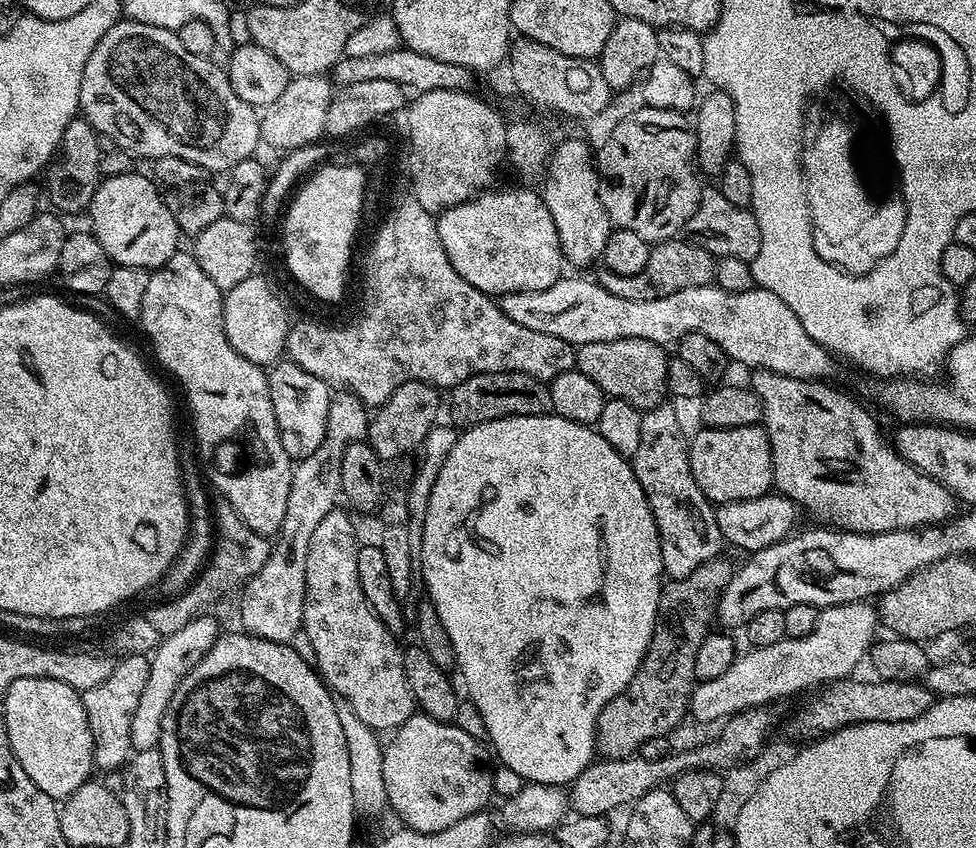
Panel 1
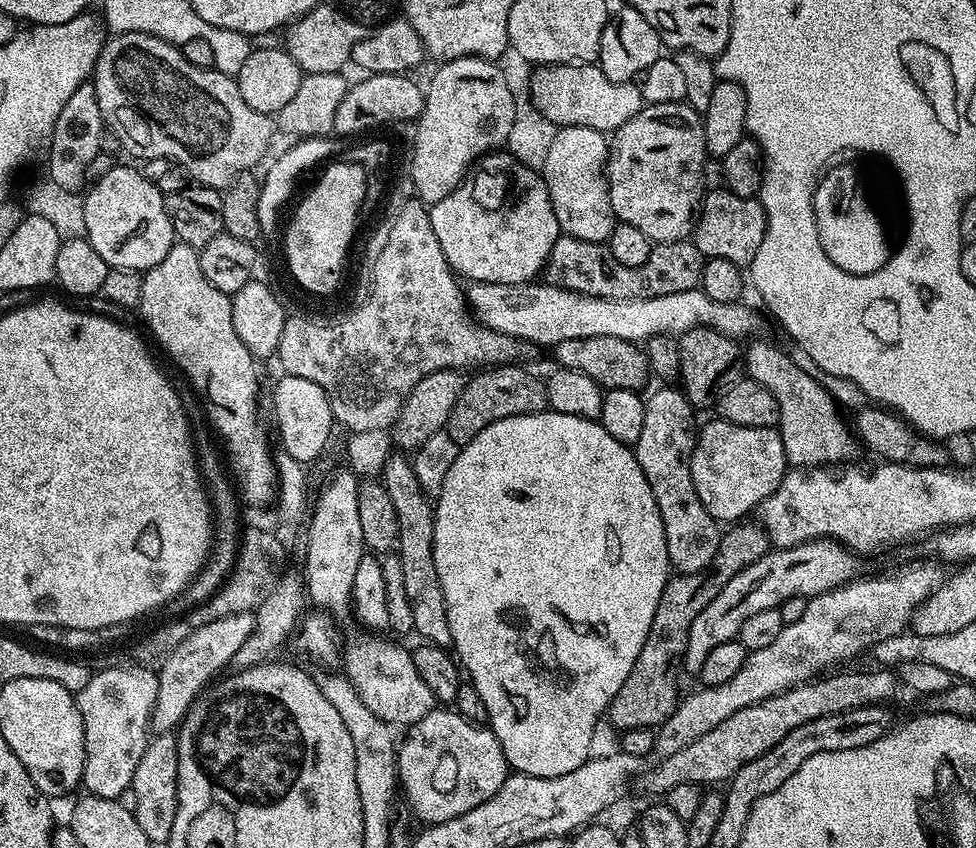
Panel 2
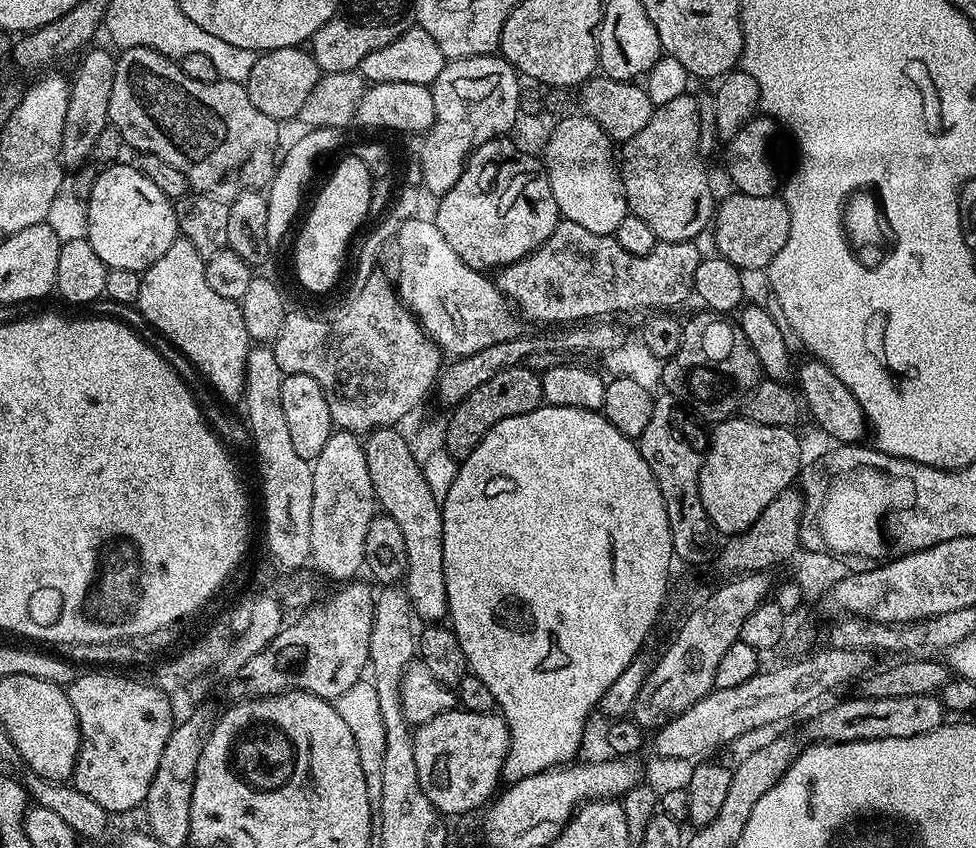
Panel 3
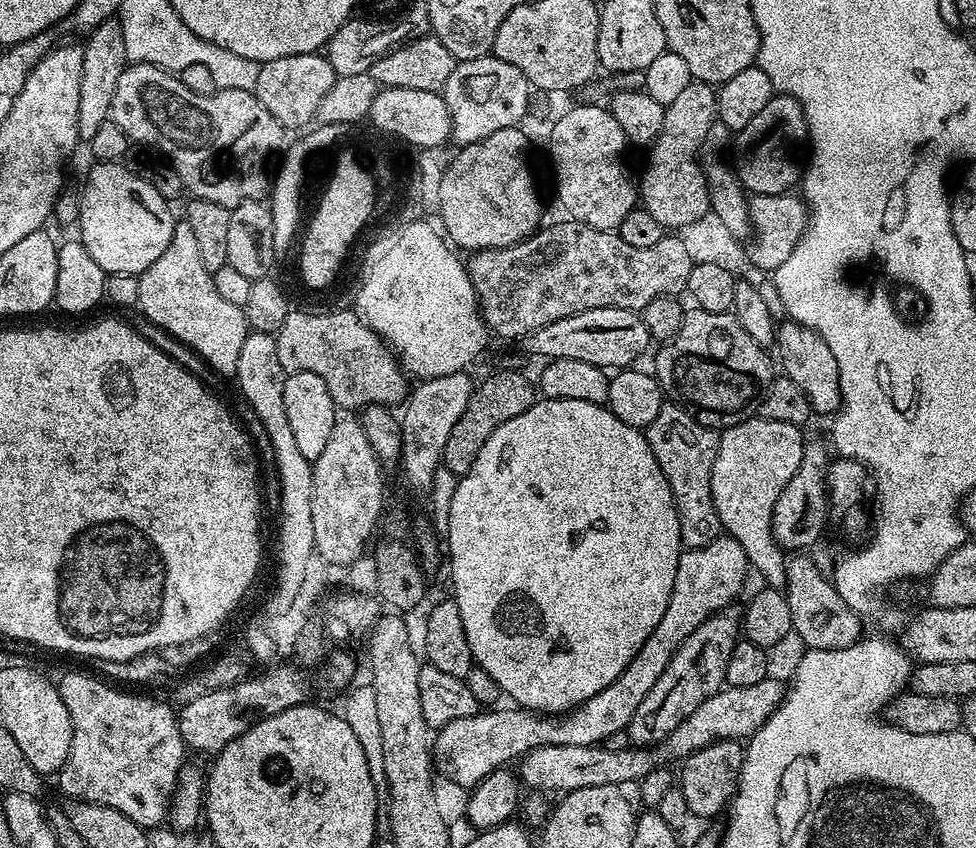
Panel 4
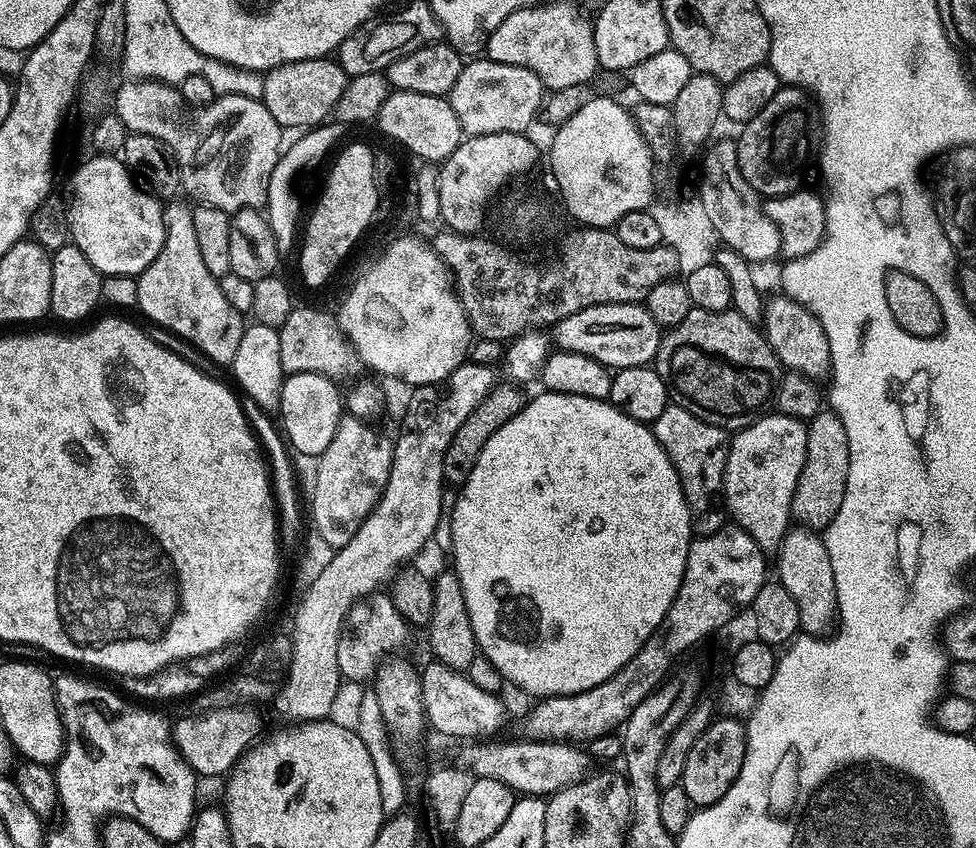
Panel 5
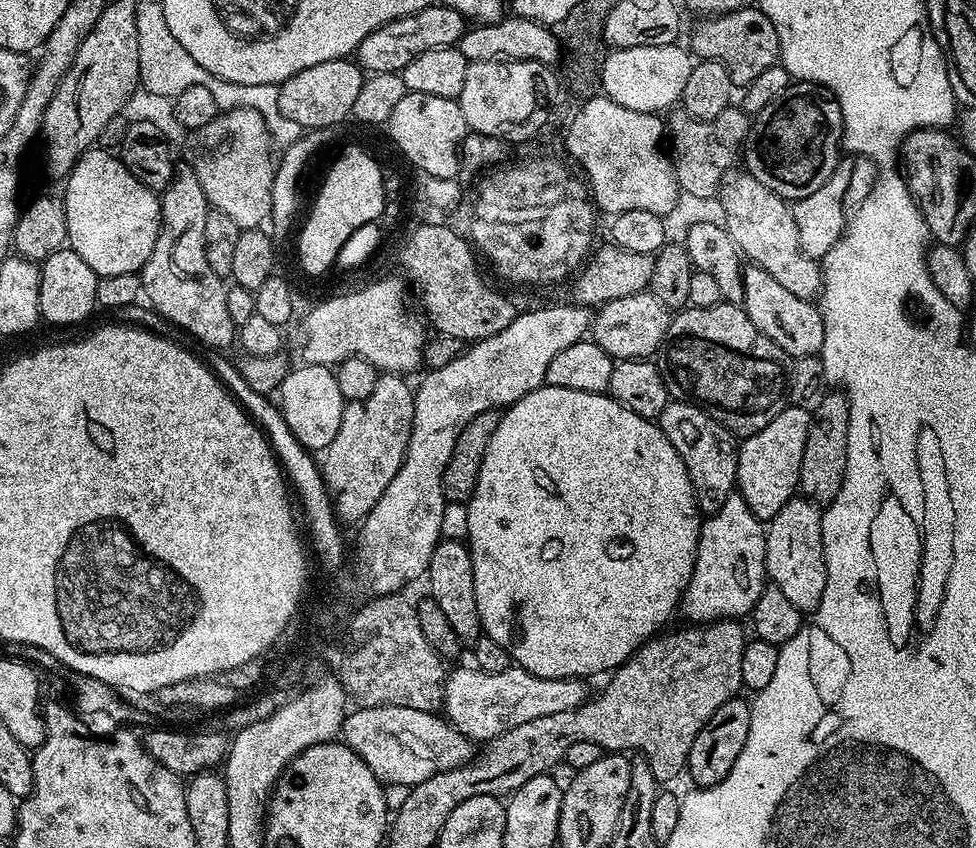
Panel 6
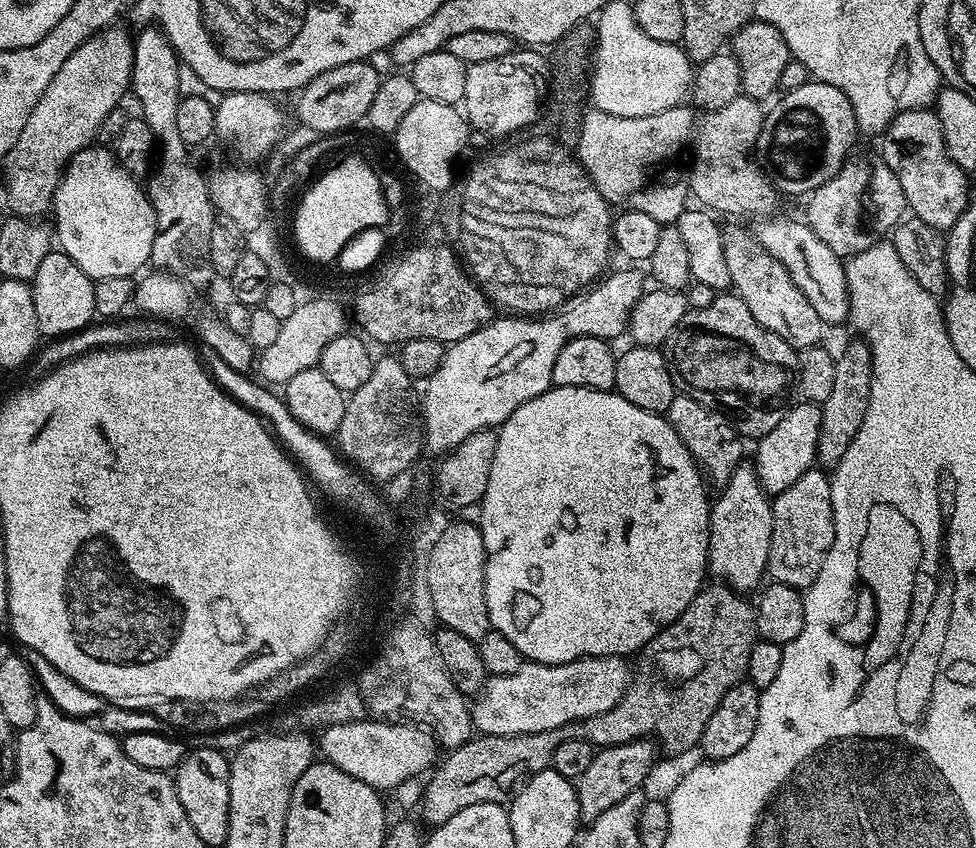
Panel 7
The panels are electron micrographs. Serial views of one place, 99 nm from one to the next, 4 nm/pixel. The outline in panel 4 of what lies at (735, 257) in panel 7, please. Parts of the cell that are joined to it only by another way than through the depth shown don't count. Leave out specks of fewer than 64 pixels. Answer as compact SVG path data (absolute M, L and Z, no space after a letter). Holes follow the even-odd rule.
M788 318L777 327L775 347L780 347L780 360L778 356L778 364L782 367L783 375L789 376L797 386L802 389L802 394L806 394L806 398L810 402L813 413L817 417L828 416L840 411L842 397L840 394L840 375L838 374L838 362L834 359L834 354L830 350L830 346L826 346L826 342L822 342L822 338L814 330L810 330L806 326L796 323L795 320Z

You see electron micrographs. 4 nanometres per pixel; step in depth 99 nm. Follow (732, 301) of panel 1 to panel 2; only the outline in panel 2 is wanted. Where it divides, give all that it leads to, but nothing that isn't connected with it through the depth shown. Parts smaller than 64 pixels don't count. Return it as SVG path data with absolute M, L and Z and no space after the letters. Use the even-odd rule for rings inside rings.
M472 282L467 285L466 299L469 309L485 328L526 340L533 346L555 346L572 338L594 338L596 335L644 342L648 337L658 334L679 338L695 328L713 328L734 341L744 342L755 337L760 328L759 314L754 309L747 308L744 302L714 302L714 298L710 298L699 288L682 290L682 294L662 294L662 298L611 300L583 296L565 288L555 288L547 282Z

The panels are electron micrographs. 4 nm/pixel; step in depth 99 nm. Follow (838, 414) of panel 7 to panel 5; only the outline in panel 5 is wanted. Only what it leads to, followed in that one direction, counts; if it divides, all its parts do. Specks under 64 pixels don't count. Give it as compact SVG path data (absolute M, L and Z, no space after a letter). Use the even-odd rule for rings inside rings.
M821 410L813 420L807 421L806 462L802 466L802 474L798 478L798 486L792 499L793 517L801 525L813 530L823 530L838 514L838 506L842 506L842 498L846 494L846 474L850 470L850 442L846 438L846 426L842 426L842 418L831 410Z

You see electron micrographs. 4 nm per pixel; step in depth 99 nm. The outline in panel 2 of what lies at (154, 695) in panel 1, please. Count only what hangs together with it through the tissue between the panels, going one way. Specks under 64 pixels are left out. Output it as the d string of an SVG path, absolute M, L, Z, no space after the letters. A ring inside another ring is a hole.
M243 612L230 614L230 618L222 618L218 622L192 629L190 636L159 665L158 698L152 711L153 733L175 733L179 729L184 715L195 704L196 697L229 667L234 654L238 653L246 638L250 638L254 628L255 620L248 620L248 612Z

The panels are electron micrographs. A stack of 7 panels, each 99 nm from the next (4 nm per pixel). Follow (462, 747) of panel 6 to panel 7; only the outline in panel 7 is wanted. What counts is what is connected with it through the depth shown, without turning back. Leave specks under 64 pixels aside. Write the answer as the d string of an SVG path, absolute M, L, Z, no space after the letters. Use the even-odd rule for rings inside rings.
M365 718L330 725L323 729L319 736L318 752L327 763L338 766L338 770L366 782L377 790L393 790L408 781L415 781L423 777L438 760L436 737L427 728L413 723L392 723Z

